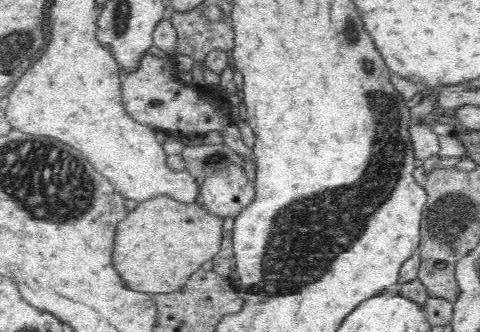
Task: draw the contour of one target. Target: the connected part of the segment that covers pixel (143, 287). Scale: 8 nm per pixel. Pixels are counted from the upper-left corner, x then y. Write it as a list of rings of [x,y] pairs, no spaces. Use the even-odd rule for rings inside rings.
[[[152,197],[136,204],[113,224],[109,264],[133,291],[154,296],[178,290],[191,272],[218,252],[221,222],[195,203],[182,205],[172,198]]]

